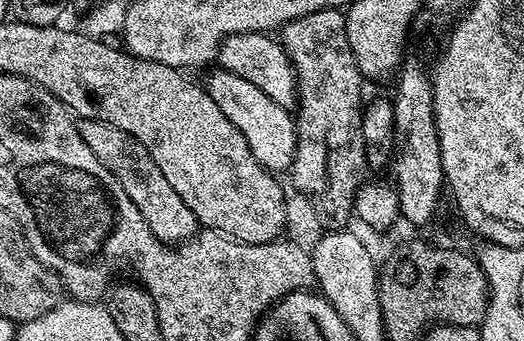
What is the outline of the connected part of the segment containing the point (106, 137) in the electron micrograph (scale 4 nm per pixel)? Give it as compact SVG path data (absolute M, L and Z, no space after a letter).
M91 117L82 118L77 126L81 139L85 139L85 147L89 147L89 151L97 155L97 163L101 163L101 167L105 167L105 171L109 171L117 183L121 183L125 195L133 199L133 207L141 211L141 219L149 223L149 231L153 231L158 241L178 243L195 236L197 222L193 211L189 211L189 207L185 207L185 199L181 199L181 195L169 187L169 179L165 179L165 175L161 175L161 167L153 163L153 155L149 155L149 151L145 151L145 147L141 147L133 135L121 131L121 127L94 121Z

